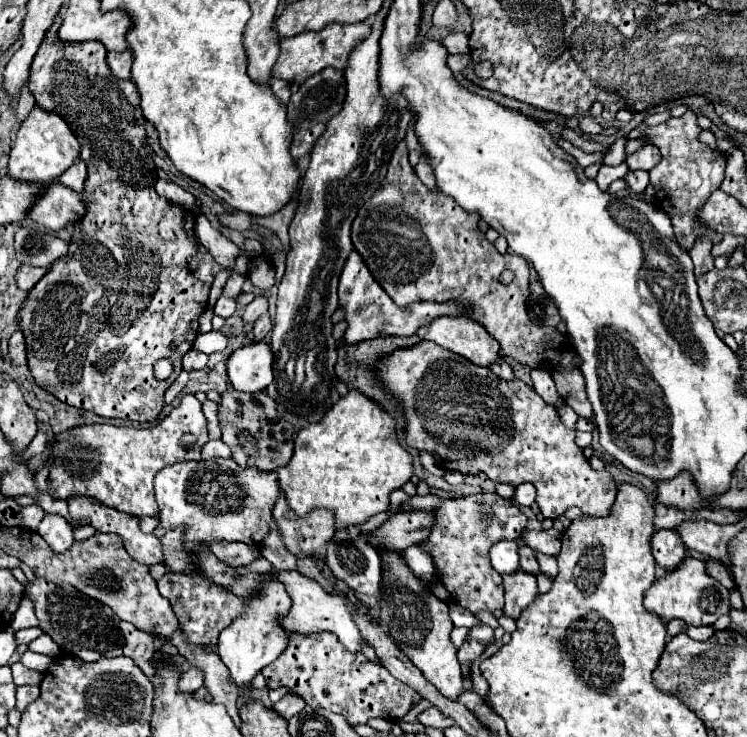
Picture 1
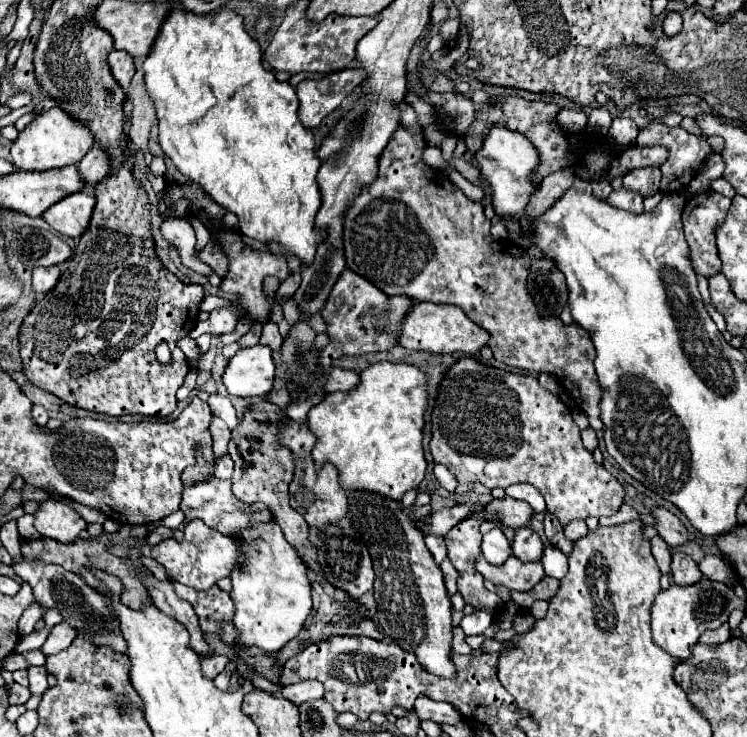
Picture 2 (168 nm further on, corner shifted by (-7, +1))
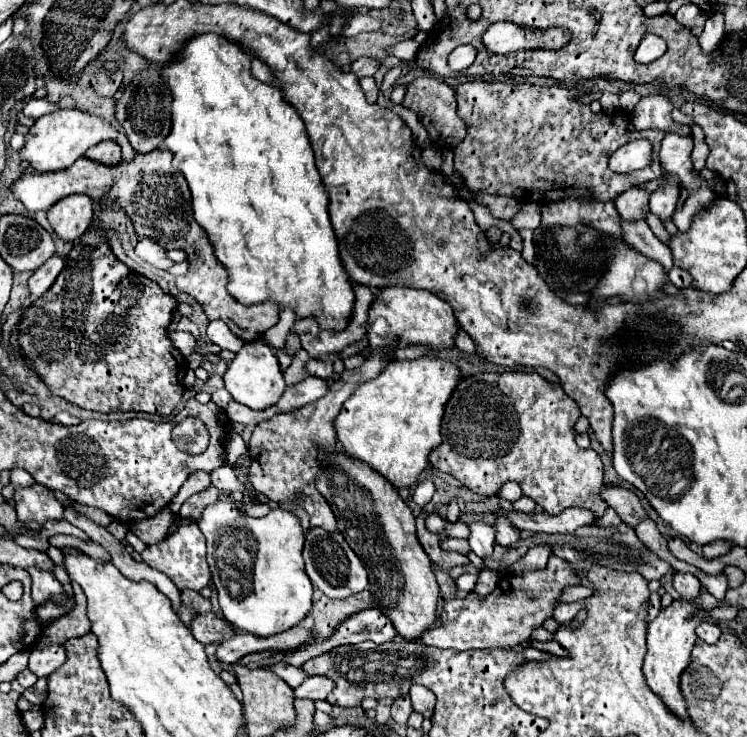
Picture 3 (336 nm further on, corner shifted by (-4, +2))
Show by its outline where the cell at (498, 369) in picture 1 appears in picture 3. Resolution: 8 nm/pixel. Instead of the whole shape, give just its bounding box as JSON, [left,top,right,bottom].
[455,331,475,353]

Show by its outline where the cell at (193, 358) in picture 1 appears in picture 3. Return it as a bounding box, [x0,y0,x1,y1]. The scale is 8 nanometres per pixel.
[169,331,197,355]

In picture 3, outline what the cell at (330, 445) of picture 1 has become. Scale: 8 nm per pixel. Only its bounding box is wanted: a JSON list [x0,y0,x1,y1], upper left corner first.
[335,355,463,489]

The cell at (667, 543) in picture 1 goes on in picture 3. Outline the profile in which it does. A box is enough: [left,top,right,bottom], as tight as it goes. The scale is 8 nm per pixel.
[673,573,701,599]

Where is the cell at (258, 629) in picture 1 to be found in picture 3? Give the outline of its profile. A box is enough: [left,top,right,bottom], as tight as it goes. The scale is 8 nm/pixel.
[193,501,313,637]

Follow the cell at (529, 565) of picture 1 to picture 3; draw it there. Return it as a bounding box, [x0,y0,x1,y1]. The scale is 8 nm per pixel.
[493,517,519,545]

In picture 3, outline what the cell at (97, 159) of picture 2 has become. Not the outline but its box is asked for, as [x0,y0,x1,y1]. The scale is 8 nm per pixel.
[85,141,121,165]

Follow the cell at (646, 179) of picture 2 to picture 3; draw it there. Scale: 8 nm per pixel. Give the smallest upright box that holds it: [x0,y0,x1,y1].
[615,187,649,221]

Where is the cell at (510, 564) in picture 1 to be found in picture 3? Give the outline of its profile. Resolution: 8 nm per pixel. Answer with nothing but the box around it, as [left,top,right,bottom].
[469,521,495,557]

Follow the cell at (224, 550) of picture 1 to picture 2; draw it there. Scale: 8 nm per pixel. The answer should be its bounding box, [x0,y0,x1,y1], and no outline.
[152,520,238,590]

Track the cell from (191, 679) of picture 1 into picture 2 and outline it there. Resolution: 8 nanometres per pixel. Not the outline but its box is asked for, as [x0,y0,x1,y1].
[202,656,230,680]

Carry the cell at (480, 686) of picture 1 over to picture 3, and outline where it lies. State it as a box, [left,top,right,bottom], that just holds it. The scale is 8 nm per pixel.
[409,685,435,719]

